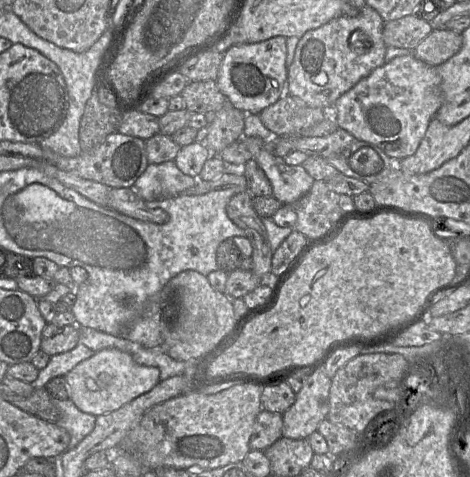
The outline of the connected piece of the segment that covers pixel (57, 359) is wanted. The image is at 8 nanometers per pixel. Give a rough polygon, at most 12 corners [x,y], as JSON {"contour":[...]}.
{"contour":[[80,342],[71,350],[51,355],[31,384],[42,388],[65,376],[95,352]]}

